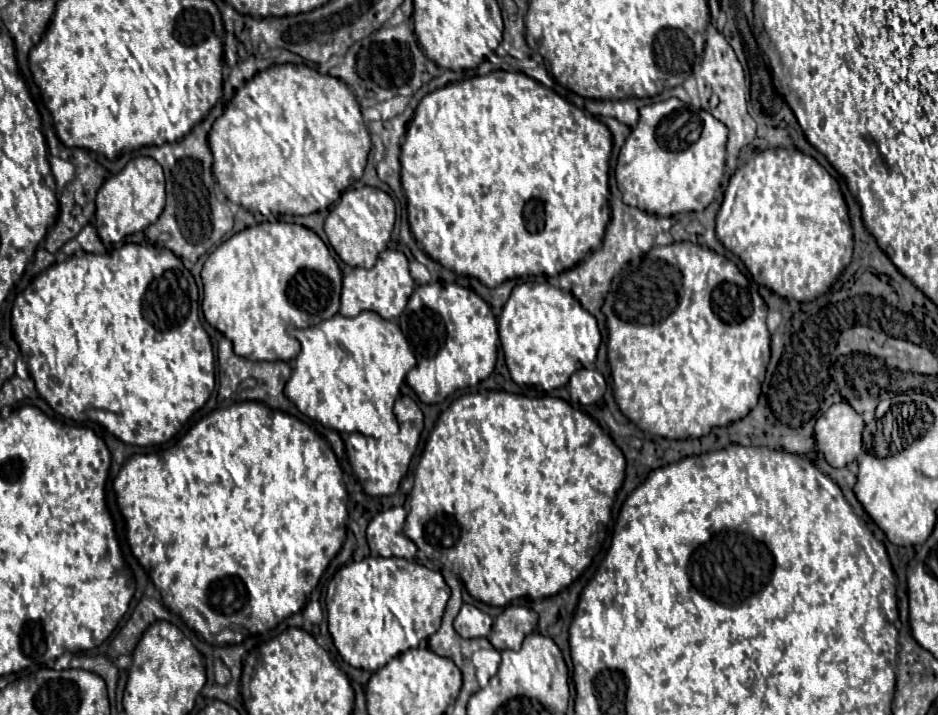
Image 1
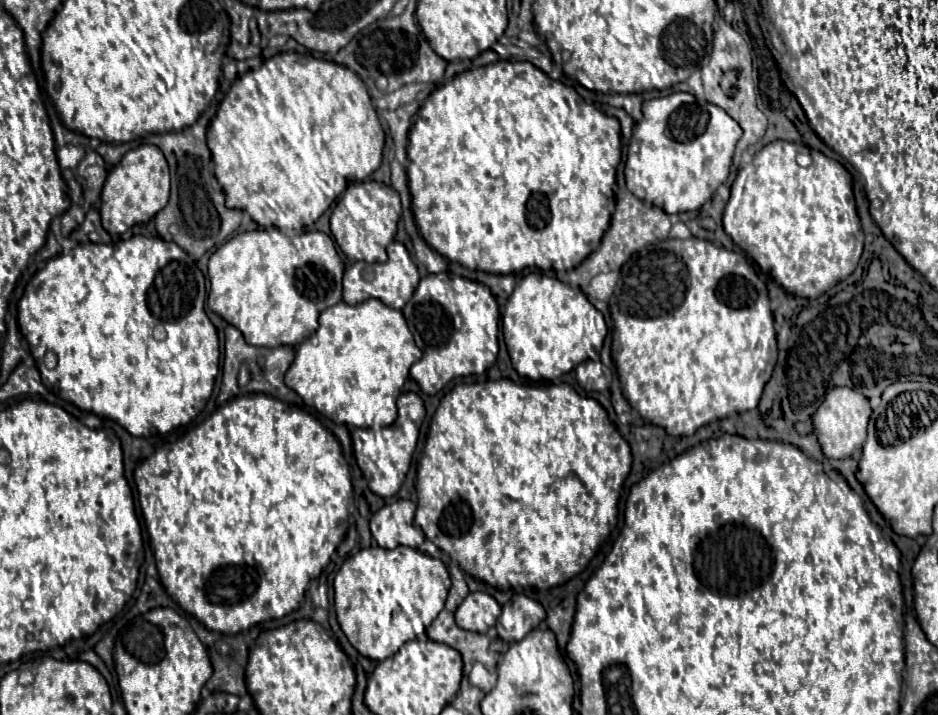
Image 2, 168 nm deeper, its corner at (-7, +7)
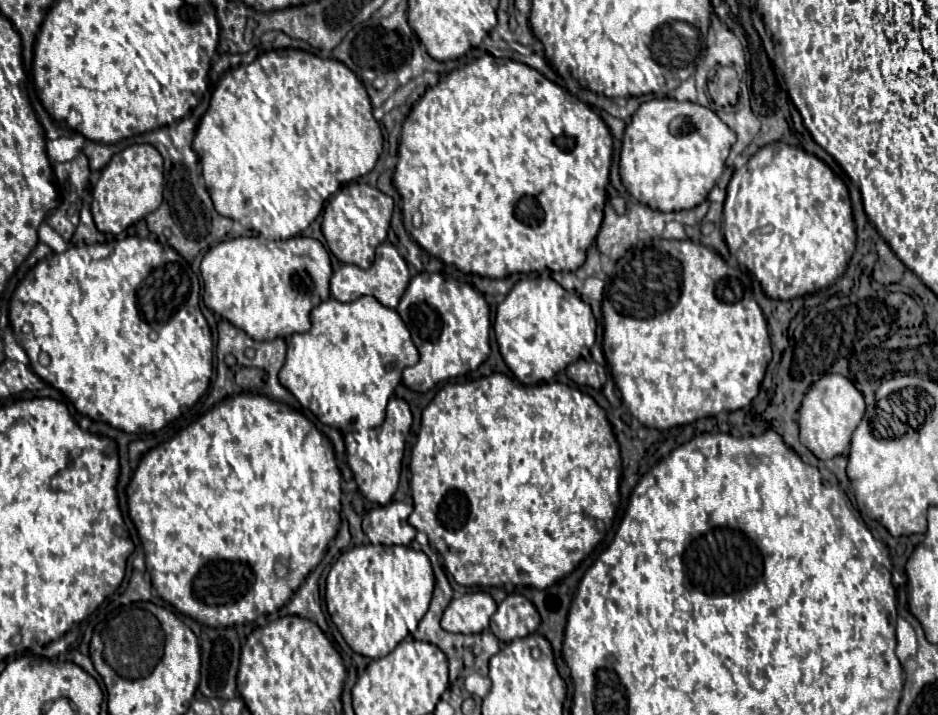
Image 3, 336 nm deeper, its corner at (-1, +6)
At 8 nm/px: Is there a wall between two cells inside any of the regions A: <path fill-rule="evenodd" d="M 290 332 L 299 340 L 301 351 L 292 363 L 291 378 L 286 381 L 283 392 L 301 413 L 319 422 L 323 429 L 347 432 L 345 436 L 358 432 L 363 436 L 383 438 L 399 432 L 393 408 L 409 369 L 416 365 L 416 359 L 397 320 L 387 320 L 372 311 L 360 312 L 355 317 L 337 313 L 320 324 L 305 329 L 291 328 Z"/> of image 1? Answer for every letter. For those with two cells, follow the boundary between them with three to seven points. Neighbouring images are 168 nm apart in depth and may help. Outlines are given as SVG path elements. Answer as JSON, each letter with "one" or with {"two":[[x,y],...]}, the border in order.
{"A":"one"}

